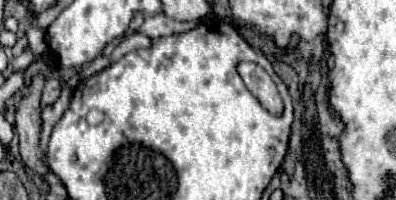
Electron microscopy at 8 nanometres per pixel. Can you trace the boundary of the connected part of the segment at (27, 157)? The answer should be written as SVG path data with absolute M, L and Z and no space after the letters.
M34 74L32 82L28 84L28 94L18 100L16 108L16 132L20 138L20 156L22 162L36 170L40 176L44 176L46 168L40 160L40 148L38 148L38 138L40 138L40 94L44 86L44 76Z

